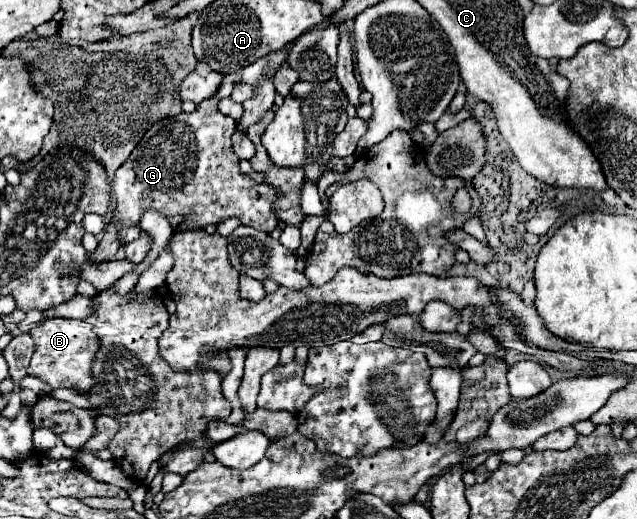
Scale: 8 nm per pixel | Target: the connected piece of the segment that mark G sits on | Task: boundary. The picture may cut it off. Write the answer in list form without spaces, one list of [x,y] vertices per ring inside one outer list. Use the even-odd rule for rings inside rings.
[[[285,46],[269,52],[265,58],[259,58],[243,70],[225,76],[217,94],[197,104],[195,112],[181,112],[179,116],[159,120],[145,132],[131,156],[113,176],[117,206],[113,210],[111,224],[107,224],[103,232],[103,240],[91,254],[91,258],[95,258],[93,264],[109,260],[119,250],[119,232],[137,226],[147,210],[161,212],[169,220],[173,232],[203,230],[205,226],[221,224],[227,218],[237,218],[241,224],[267,234],[277,228],[279,218],[273,206],[281,194],[273,186],[253,182],[251,176],[239,170],[239,158],[231,148],[231,136],[237,130],[237,122],[229,116],[221,116],[217,102],[221,96],[229,96],[239,84],[257,86],[259,82],[273,78],[287,60],[287,54]]]

